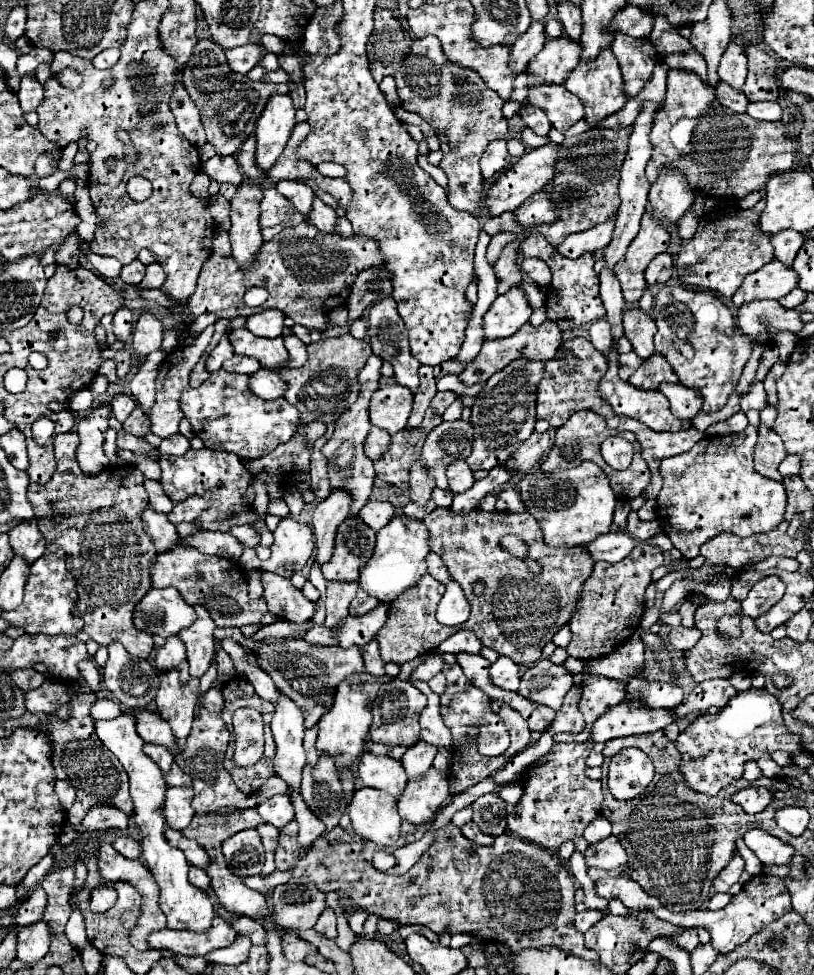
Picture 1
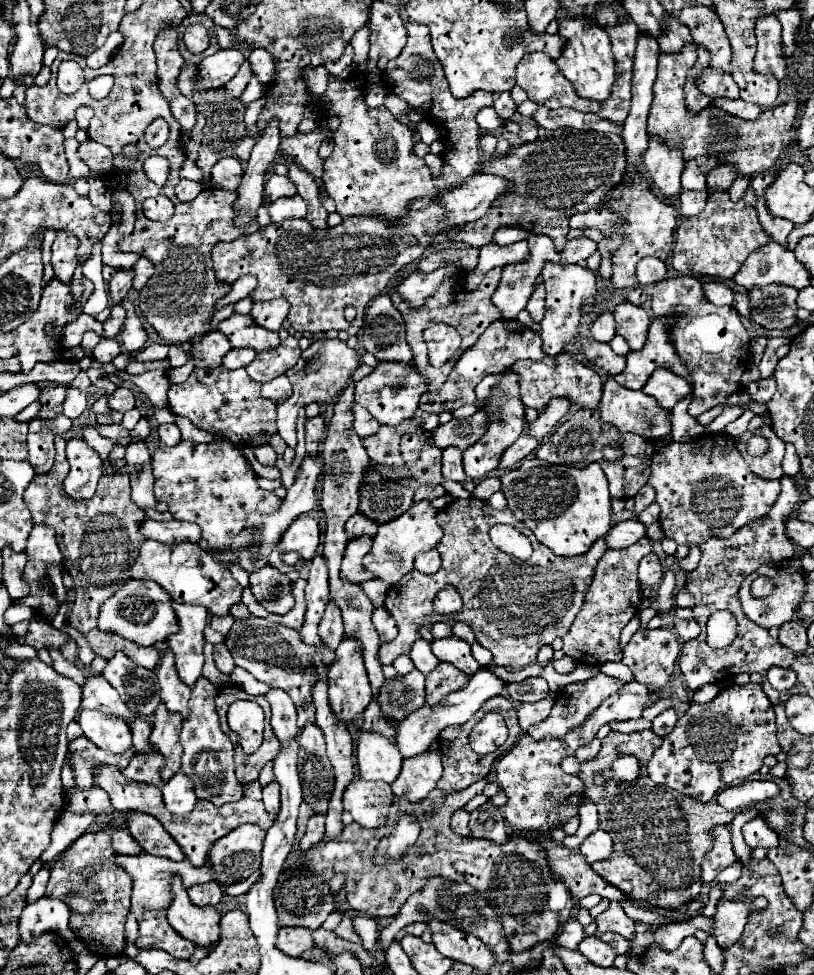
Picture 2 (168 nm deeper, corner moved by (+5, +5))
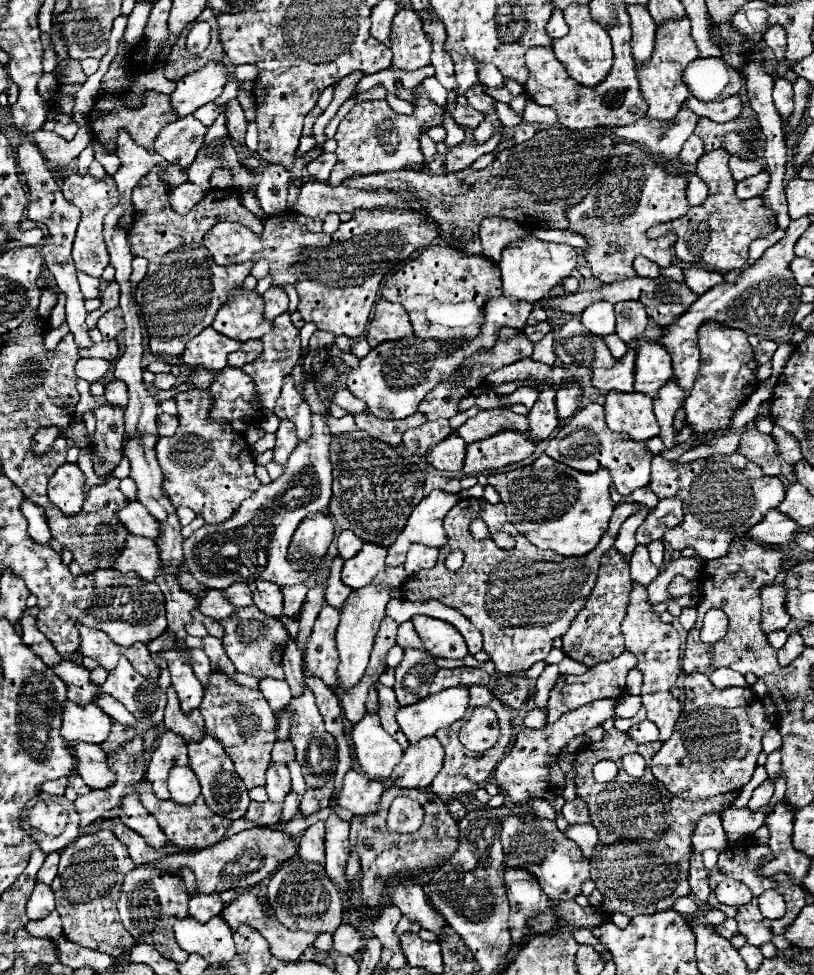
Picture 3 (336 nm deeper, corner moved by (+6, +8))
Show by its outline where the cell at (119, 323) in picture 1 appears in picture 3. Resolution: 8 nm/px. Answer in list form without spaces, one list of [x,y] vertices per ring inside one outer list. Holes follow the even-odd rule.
[[[114,308],[110,312],[106,312],[100,320],[98,320],[98,330],[102,332],[104,340],[114,340],[122,330],[124,330],[124,320],[120,314],[120,308]]]

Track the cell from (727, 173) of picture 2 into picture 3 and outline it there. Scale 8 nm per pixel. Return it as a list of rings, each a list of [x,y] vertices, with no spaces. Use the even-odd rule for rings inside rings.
[[[730,156],[730,170],[732,170],[734,180],[740,182],[740,180],[744,180],[744,178],[750,178],[750,176],[762,172],[762,166],[760,166],[756,160],[746,160],[746,158]]]

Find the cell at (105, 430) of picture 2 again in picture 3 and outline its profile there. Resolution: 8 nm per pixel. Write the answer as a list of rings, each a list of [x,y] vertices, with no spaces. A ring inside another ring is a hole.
[[[100,406],[94,410],[96,432],[92,442],[92,464],[96,476],[110,476],[120,464],[122,438],[124,438],[124,408],[120,406]]]

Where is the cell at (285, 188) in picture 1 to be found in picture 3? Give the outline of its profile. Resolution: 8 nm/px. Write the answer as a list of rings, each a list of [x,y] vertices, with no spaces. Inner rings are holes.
[[[266,164],[262,170],[262,180],[256,186],[256,196],[260,200],[262,210],[272,216],[286,210],[288,196],[288,170],[280,164]]]

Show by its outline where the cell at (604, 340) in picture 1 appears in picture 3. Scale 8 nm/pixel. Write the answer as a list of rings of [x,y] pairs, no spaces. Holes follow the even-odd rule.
[[[610,302],[590,304],[582,312],[580,320],[592,334],[604,338],[614,332],[614,304],[610,304]]]

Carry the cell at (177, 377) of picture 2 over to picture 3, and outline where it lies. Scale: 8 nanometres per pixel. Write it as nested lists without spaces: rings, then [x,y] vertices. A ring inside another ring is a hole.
[[[156,374],[156,378],[154,378],[154,386],[158,390],[170,390],[176,386],[176,382],[178,380],[174,378],[174,374]]]

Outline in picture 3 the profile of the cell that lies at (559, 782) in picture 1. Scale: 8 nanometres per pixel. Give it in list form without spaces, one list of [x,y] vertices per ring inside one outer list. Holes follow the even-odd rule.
[[[596,700],[596,702],[590,702],[588,706],[582,706],[580,710],[572,710],[568,714],[562,714],[558,718],[558,722],[554,722],[552,726],[546,726],[542,730],[522,728],[516,734],[512,750],[506,754],[506,758],[498,764],[498,768],[494,772],[496,784],[500,786],[500,790],[504,790],[518,808],[528,808],[530,796],[544,796],[544,792],[548,790],[548,784],[550,784],[548,764],[554,758],[554,754],[560,754],[560,750],[574,736],[584,734],[586,730],[598,726],[600,722],[604,722],[608,718],[616,718],[614,716],[614,704],[616,702],[618,700]]]

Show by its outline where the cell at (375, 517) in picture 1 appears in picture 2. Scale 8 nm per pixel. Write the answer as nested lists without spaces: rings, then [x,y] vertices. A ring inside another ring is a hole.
[[[357,511],[353,517],[349,517],[345,529],[347,529],[347,537],[349,539],[353,539],[355,535],[369,535],[369,537],[373,537],[377,533],[379,525],[375,521],[371,521],[365,513]]]

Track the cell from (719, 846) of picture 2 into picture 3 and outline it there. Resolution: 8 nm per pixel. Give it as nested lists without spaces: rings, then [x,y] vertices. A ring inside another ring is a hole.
[[[704,814],[700,818],[700,822],[696,824],[696,830],[692,834],[692,848],[698,852],[704,852],[706,848],[724,852],[728,848],[726,832],[722,828],[718,814]]]

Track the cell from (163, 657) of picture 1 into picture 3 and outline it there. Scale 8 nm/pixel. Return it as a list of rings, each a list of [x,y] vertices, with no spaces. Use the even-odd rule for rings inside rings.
[[[172,686],[168,688],[168,704],[164,710],[164,726],[168,730],[172,730],[174,734],[182,736],[184,742],[200,742],[200,738],[204,738],[204,720],[200,710],[192,710],[190,714],[184,714],[180,710],[176,692],[172,690]]]

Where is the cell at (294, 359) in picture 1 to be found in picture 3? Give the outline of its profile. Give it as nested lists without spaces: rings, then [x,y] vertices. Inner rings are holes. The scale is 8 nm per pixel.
[[[290,312],[280,314],[272,322],[272,330],[268,334],[264,334],[262,344],[264,344],[262,356],[258,360],[246,364],[242,370],[254,380],[256,394],[260,398],[260,406],[264,406],[264,410],[272,412],[274,406],[276,406],[276,398],[280,396],[280,388],[282,388],[284,376],[288,376],[292,372],[292,368],[298,364],[298,358],[300,358],[300,332],[290,320]]]

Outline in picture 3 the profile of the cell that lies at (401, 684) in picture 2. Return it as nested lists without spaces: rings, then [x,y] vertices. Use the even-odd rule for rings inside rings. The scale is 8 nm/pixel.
[[[414,648],[404,650],[400,666],[394,668],[396,672],[394,692],[398,696],[398,704],[410,706],[426,698],[436,670],[438,666],[434,662],[434,656],[428,654],[428,650],[414,650]]]

